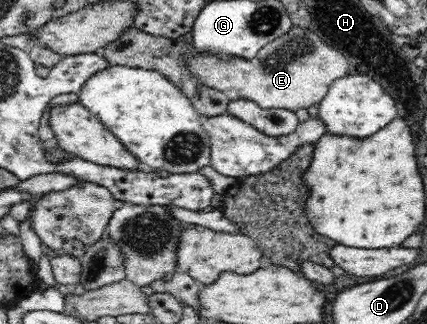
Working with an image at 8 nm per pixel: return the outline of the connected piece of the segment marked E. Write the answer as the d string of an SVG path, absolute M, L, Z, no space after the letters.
M292 25L290 31L263 47L253 60L217 60L211 54L197 56L192 48L188 67L208 87L221 92L235 89L241 92L243 99L251 99L262 109L296 111L318 106L335 79L349 74L349 61L339 51L333 53L335 49L323 43L309 27L302 29Z

